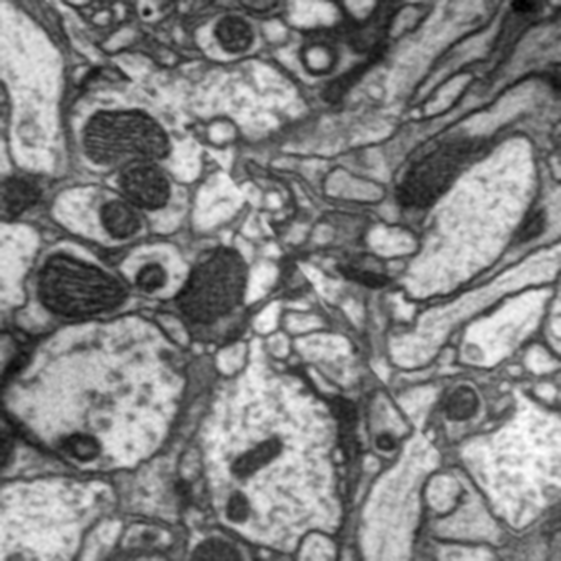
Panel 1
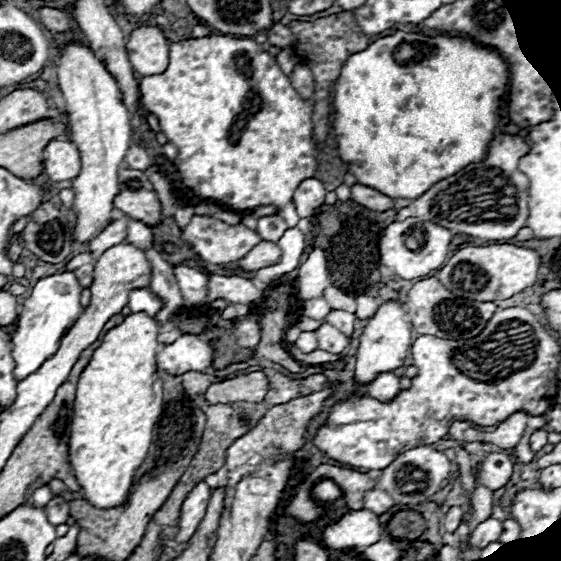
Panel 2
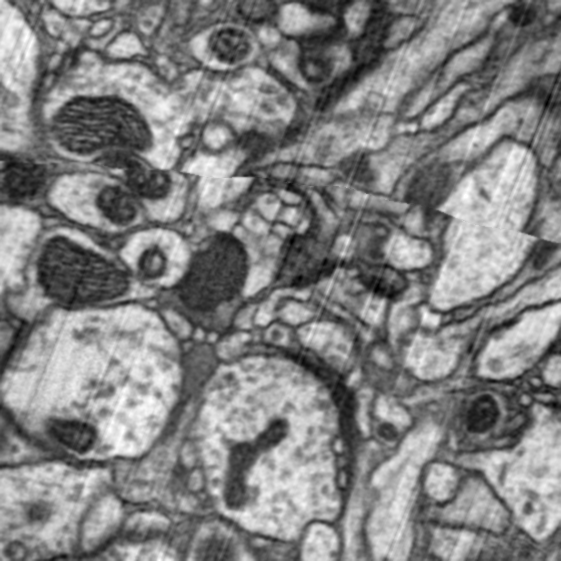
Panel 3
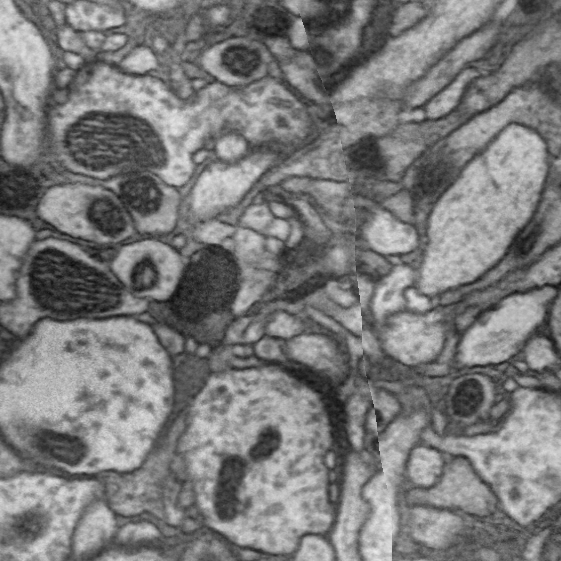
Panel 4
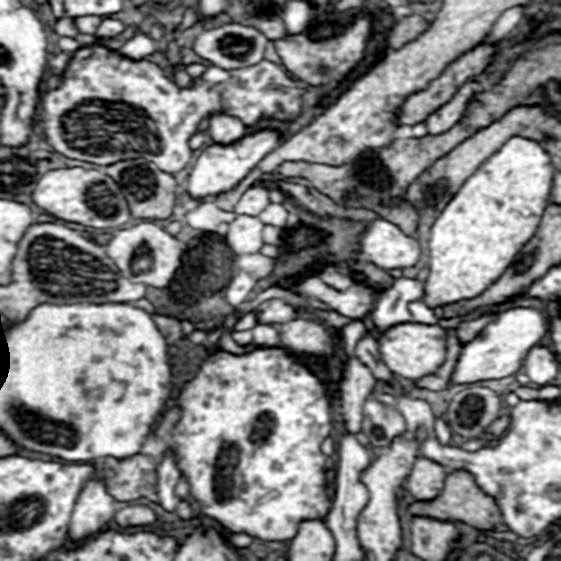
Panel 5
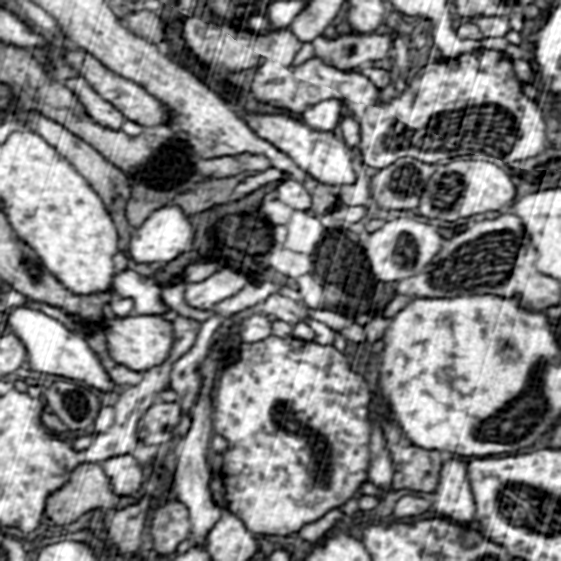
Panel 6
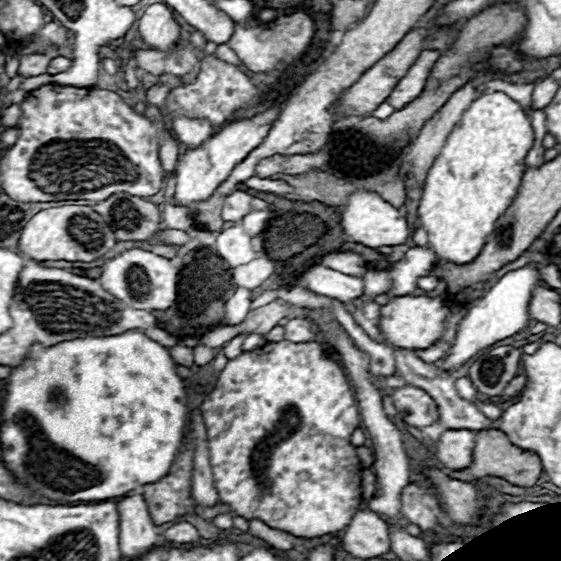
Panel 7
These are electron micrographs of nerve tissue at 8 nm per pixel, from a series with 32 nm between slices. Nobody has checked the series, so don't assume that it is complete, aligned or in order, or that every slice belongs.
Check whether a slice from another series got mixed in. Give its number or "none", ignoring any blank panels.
none

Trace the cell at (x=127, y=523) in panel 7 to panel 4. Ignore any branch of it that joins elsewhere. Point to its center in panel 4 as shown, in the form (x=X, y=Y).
(x=98, y=526)

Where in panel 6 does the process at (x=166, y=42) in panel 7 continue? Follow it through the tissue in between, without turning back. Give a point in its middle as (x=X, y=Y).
(x=365, y=12)

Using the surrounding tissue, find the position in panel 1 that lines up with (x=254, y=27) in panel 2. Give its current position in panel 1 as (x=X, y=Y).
(x=210, y=534)

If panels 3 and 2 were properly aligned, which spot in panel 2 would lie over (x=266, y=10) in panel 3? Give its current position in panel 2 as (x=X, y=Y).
(x=395, y=525)

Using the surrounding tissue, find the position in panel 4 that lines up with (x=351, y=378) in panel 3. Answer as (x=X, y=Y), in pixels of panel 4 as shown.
(x=343, y=391)

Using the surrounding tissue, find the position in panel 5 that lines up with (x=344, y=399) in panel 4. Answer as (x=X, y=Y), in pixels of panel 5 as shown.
(x=341, y=385)

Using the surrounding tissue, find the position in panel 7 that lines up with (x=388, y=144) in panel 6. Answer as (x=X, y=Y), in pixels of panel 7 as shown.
(x=135, y=175)

